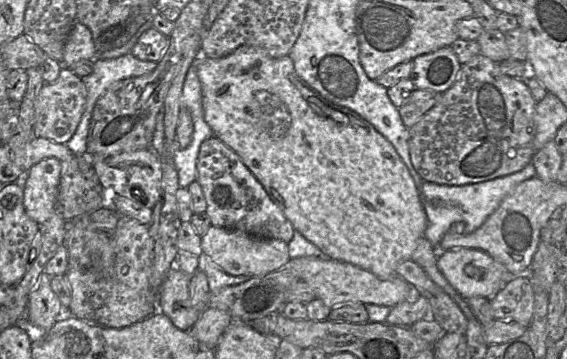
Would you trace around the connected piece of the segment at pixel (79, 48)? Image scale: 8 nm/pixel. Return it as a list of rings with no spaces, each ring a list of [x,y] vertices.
[[[75,22],[65,43],[63,59],[60,63],[64,67],[70,67],[81,60],[95,57],[96,48],[91,31],[85,25]]]

